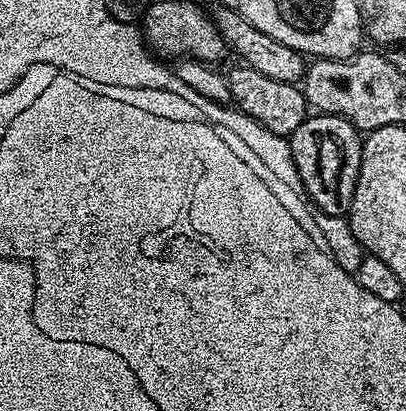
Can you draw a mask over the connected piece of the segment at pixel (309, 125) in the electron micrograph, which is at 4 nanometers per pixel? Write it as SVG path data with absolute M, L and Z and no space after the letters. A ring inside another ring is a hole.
M321 113L320 115L307 116L302 125L296 127L287 140L297 173L296 180L301 180L301 185L305 188L303 190L304 196L312 204L314 201L314 206L326 213L327 216L345 217L351 207L351 199L355 195L355 183L359 179L361 143L363 140L359 130L346 117L339 117L335 113Z

